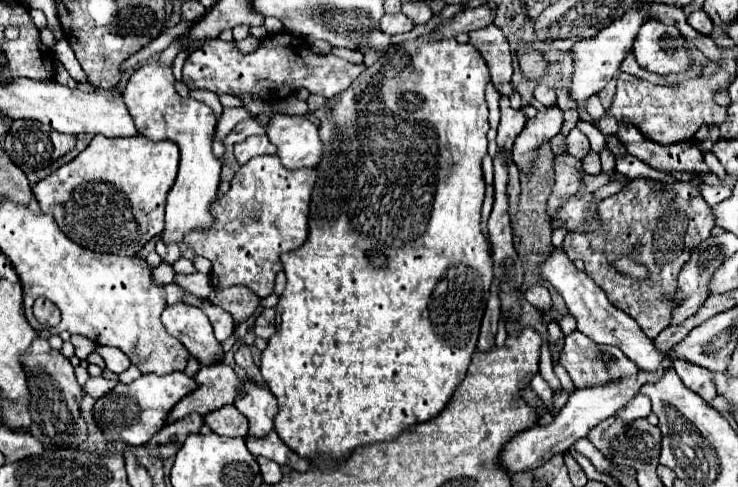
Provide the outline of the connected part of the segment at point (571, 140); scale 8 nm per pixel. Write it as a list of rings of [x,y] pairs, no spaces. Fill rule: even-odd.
[[[571,129],[569,135],[565,137],[565,143],[567,143],[567,149],[563,155],[571,155],[581,161],[585,153],[589,153],[589,139],[579,129]]]

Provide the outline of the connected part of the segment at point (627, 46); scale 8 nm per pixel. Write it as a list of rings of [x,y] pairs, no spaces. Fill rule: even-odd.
[[[627,11],[621,19],[613,21],[607,29],[597,33],[591,39],[581,39],[579,43],[573,45],[571,53],[575,59],[575,75],[573,75],[573,85],[571,85],[571,99],[575,101],[585,101],[591,95],[599,93],[613,77],[613,73],[619,69],[621,61],[633,47],[633,37],[637,35],[639,25],[649,17],[645,11]]]

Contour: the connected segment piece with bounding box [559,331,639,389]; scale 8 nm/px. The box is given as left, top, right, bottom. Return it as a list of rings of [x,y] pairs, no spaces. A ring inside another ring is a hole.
[[[573,331],[571,335],[565,337],[565,349],[559,357],[559,363],[567,369],[571,381],[577,389],[611,383],[611,381],[625,379],[625,377],[635,377],[639,373],[637,365],[633,365],[633,361],[629,361],[625,357],[625,353],[621,353],[621,349],[609,347],[609,345],[597,345],[595,341],[591,341],[589,337],[585,337],[579,331]]]

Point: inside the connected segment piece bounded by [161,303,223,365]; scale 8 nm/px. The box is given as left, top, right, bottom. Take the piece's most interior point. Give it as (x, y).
(187, 323)

